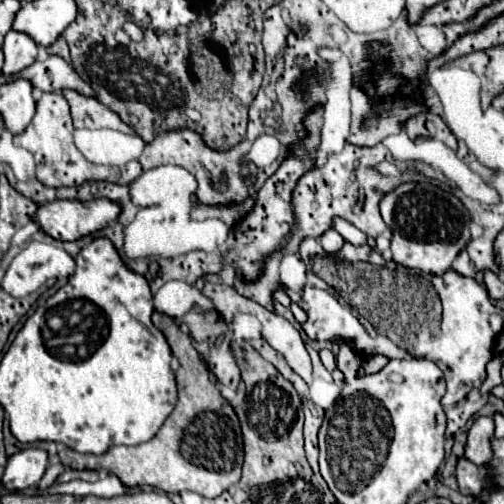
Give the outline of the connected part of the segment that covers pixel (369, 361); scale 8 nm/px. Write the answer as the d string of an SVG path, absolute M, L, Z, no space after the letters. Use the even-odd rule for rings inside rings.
M375 355L365 359L362 366L366 374L379 372L389 362L389 359L382 355Z

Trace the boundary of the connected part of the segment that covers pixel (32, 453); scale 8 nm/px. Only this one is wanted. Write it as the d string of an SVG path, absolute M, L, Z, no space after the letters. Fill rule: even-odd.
M35 447L23 449L9 457L1 481L9 491L23 491L27 487L35 487L45 475L47 463L47 451Z

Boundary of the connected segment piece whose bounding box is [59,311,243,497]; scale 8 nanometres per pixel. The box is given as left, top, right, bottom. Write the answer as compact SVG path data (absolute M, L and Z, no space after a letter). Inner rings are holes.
M153 313L153 325L167 337L173 355L179 361L177 389L179 401L167 417L163 429L147 443L125 447L113 445L103 455L77 453L73 449L61 449L59 457L65 467L71 469L111 469L127 487L151 485L167 493L181 493L185 489L201 493L203 497L219 497L231 485L239 483L243 467L243 435L241 423L231 403L221 395L217 383L211 381L209 369L191 343L191 335L183 333L175 319L165 313Z

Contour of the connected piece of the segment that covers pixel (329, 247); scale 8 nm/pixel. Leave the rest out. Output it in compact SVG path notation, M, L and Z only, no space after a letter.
M327 229L327 231L319 237L319 243L323 245L323 249L325 249L327 253L335 253L335 251L341 249L343 237L341 237L335 229Z

